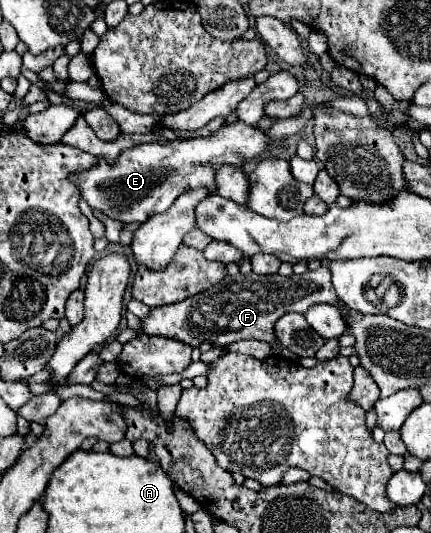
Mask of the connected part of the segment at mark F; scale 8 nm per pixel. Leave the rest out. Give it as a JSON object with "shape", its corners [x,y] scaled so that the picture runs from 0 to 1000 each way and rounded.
{"shape":[[[754,499],[735,507],[712,507],[698,518],[680,514],[671,522],[652,514],[619,514],[619,518],[601,518],[592,510],[568,518],[550,514],[550,518],[522,518],[508,533],[425,567],[355,578],[346,597],[332,600],[332,619],[336,627],[411,634],[443,649],[462,649],[466,642],[531,649],[536,642],[582,638],[582,634],[619,645],[643,645],[638,604],[666,585],[708,589],[717,574],[735,567],[773,570],[773,574],[791,570],[768,533],[763,503]]]}

